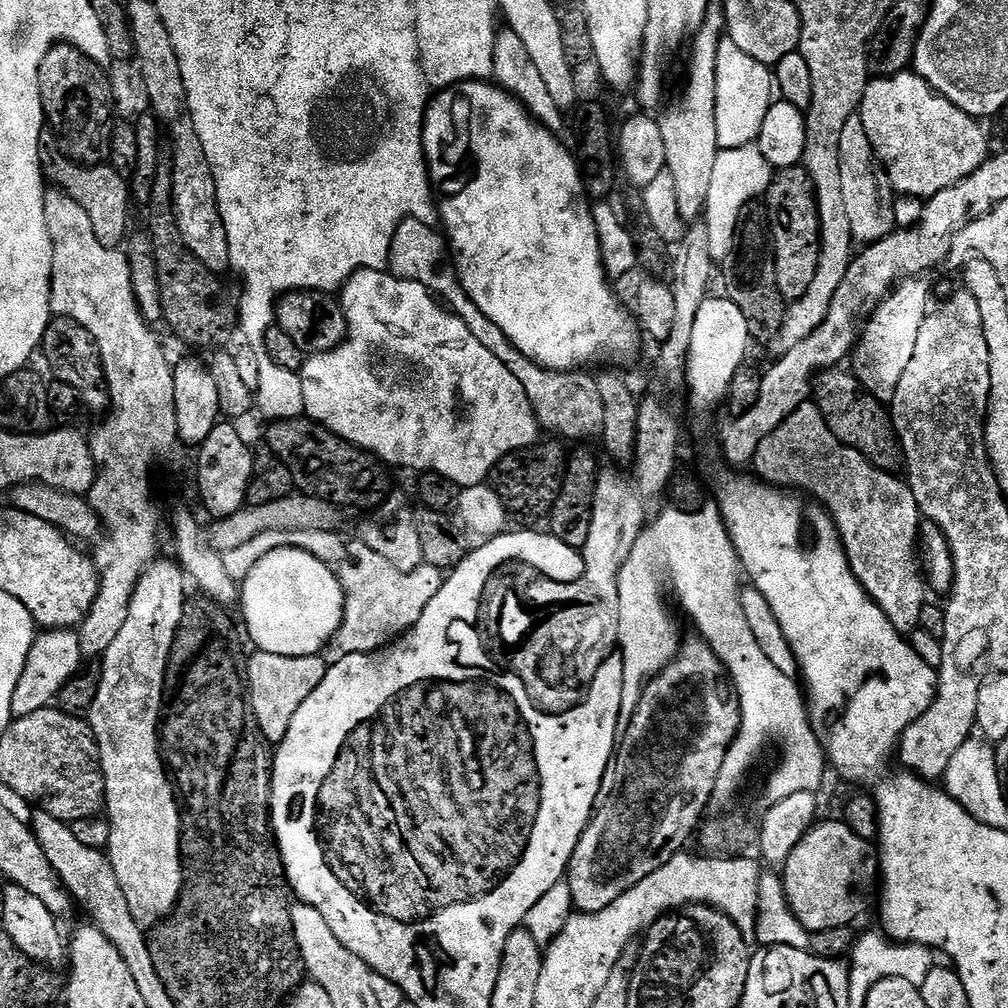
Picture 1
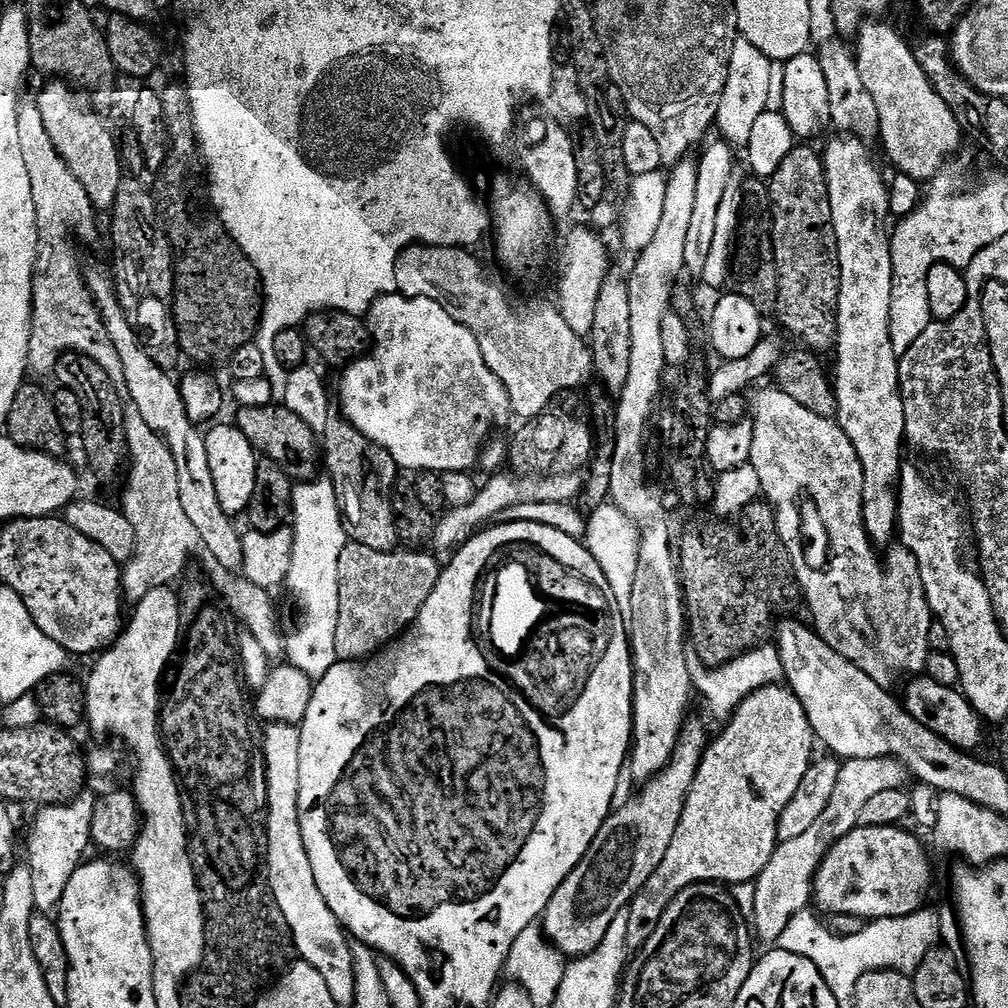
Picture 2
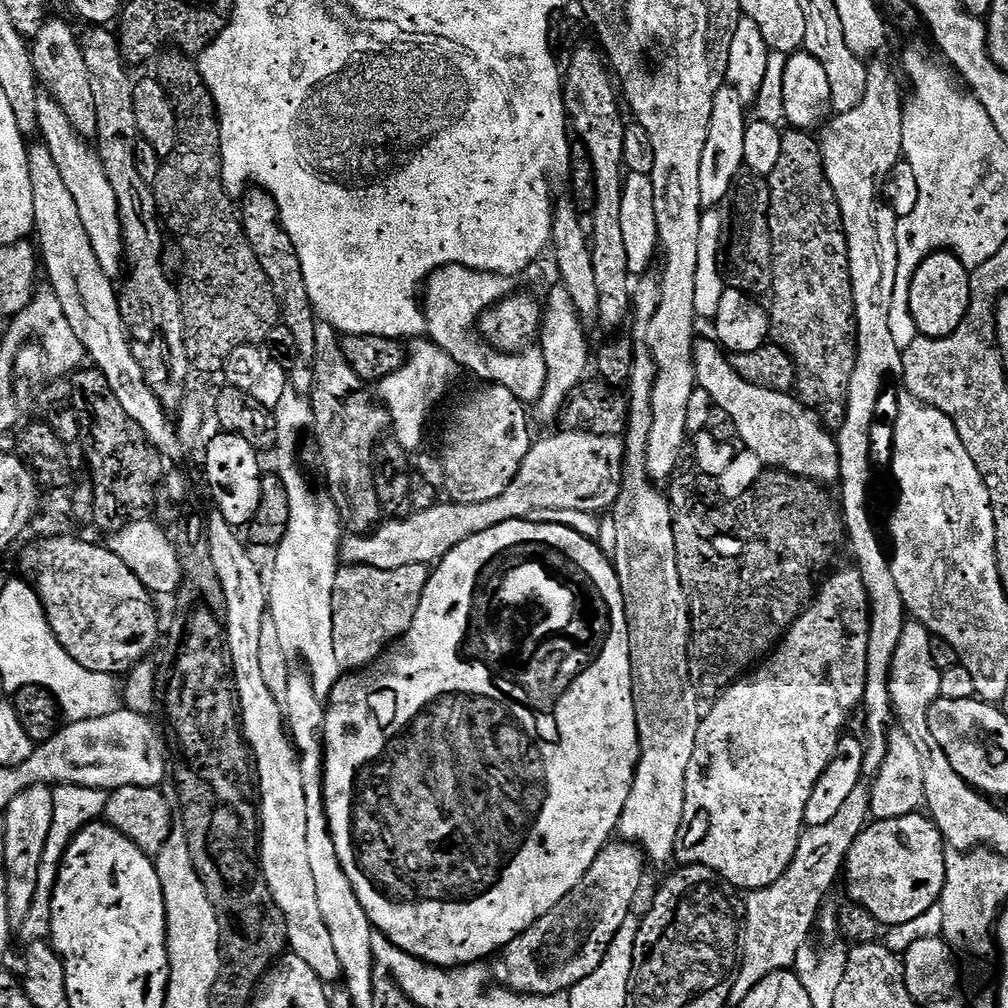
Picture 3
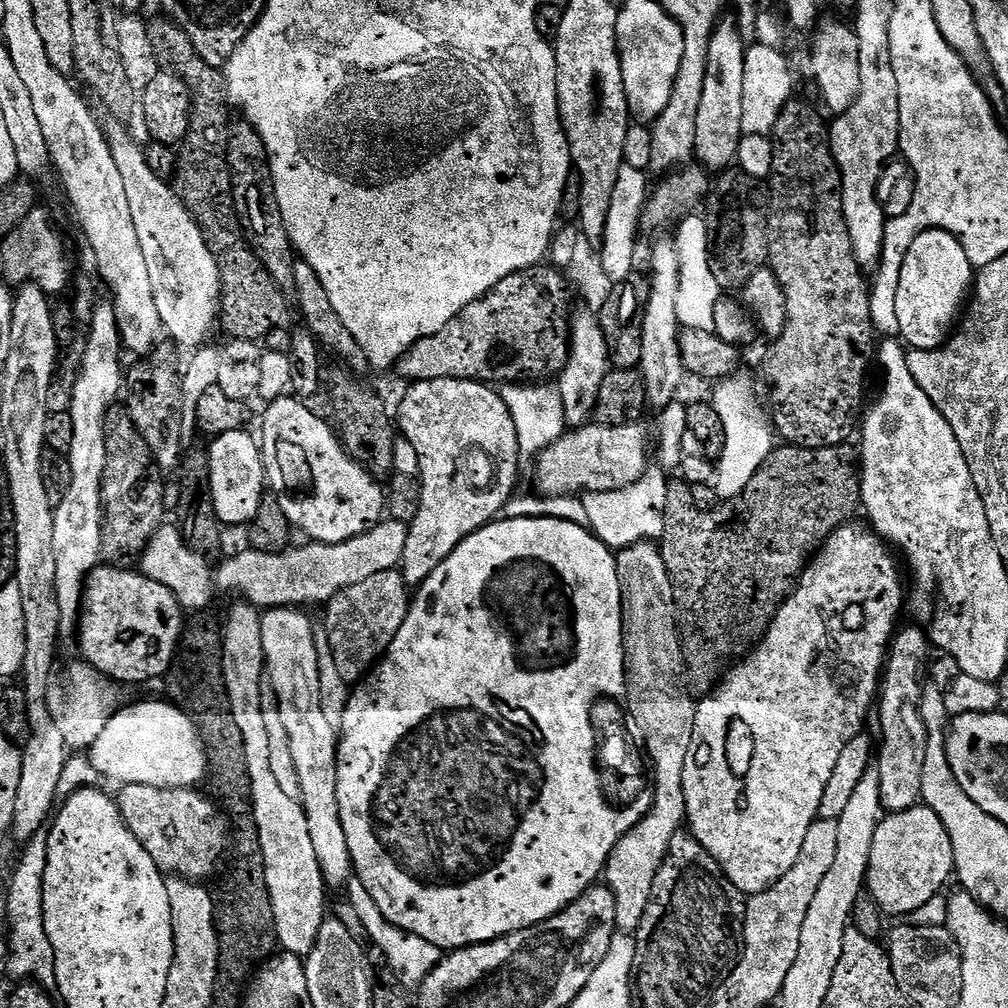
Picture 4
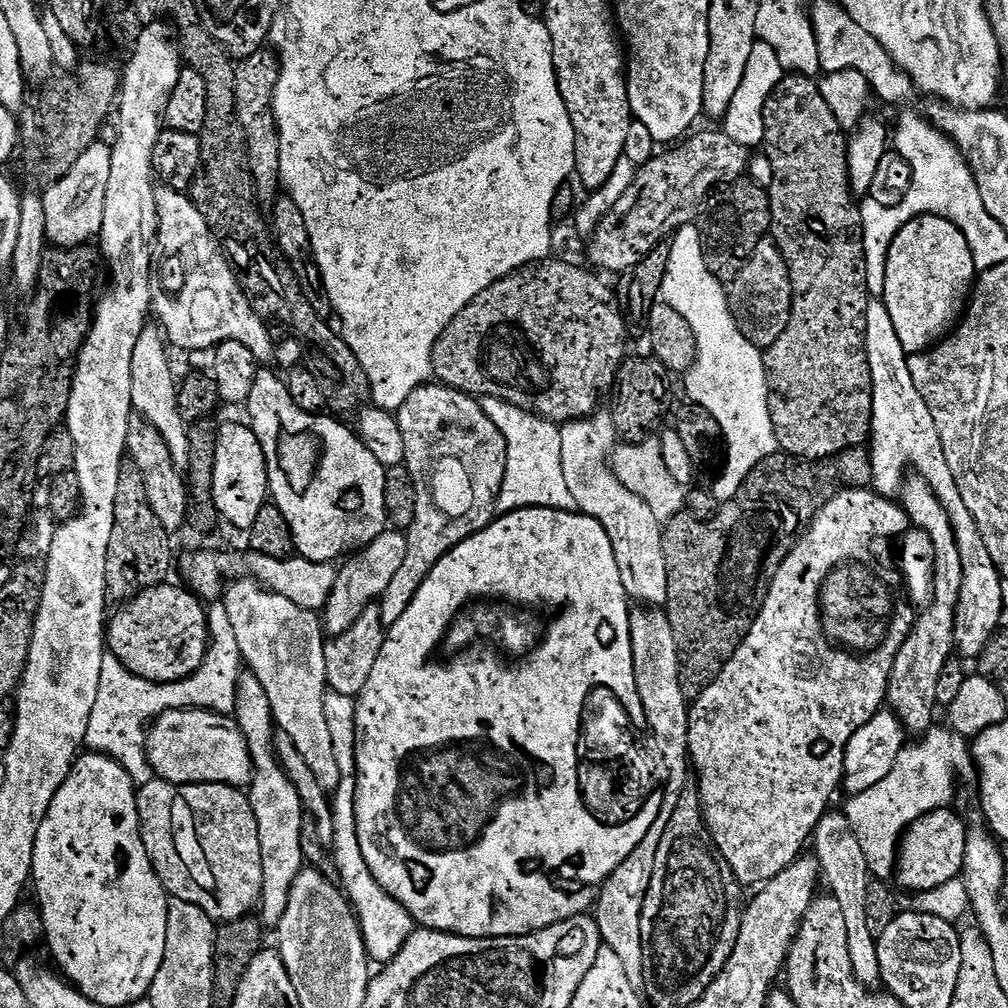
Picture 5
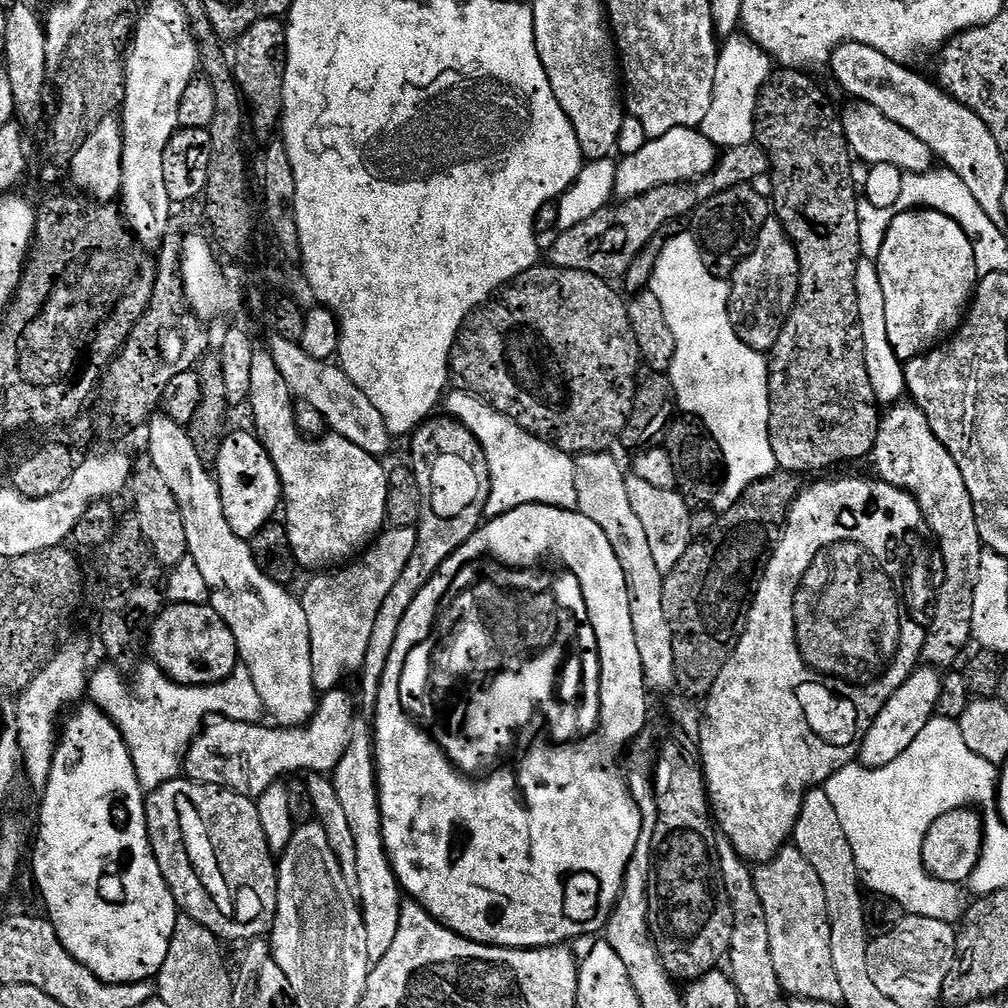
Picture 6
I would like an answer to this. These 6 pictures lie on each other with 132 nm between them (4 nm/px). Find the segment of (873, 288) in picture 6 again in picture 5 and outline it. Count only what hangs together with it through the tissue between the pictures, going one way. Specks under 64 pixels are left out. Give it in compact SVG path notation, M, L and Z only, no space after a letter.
M872 298L869 299L868 309L866 310L866 350L868 351L868 361L870 362L870 374L872 375L872 435L870 437L870 451L872 454L872 483L871 487L875 491L879 492L882 496L889 498L895 497L896 491L900 488L900 472L904 472L907 468L913 468L916 471L915 475L919 479L925 480L928 487L932 489L932 493L940 500L940 504L946 510L946 514L950 518L952 523L952 529L956 535L956 541L958 542L958 554L962 554L962 590L960 591L960 597L958 598L958 606L956 607L956 621L954 622L954 634L956 635L955 651L964 658L975 658L982 654L982 650L990 642L990 638L996 635L998 629L1001 627L1000 615L1002 614L1002 586L1004 582L1000 575L1000 571L994 566L994 562L990 558L990 550L986 546L986 542L982 542L982 534L978 530L975 518L970 514L970 510L966 506L966 502L962 502L962 494L960 488L956 485L956 479L954 474L950 470L950 466L946 462L946 454L944 453L944 447L942 446L942 438L938 434L936 429L936 423L934 418L930 414L930 410L926 406L926 402L922 398L922 394L918 394L918 390L914 386L914 378L910 378L910 370L908 369L908 357L909 353L905 352L902 342L898 342L898 333L894 331L894 322L890 322L890 314L886 310L883 299Z

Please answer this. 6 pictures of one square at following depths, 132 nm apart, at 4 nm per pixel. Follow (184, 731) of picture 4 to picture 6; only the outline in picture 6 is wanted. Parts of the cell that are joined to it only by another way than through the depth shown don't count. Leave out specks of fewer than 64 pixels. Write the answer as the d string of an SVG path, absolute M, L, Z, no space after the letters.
M344 691L323 693L312 719L295 728L263 728L264 724L260 722L223 718L217 719L217 724L209 723L188 745L188 751L184 753L183 775L194 783L226 787L240 795L259 798L271 784L289 774L335 773L338 762L342 762L346 750L352 744L352 734L358 723L357 701L354 696L352 701L351 694Z

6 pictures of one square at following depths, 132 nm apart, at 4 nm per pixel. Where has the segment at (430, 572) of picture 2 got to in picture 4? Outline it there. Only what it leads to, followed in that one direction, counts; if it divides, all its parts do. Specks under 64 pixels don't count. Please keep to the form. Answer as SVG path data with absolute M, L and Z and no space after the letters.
M399 570L374 574L371 578L358 582L358 586L350 586L342 590L334 599L328 601L326 605L328 617L325 618L323 627L328 634L334 667L350 686L363 680L372 671L377 661L391 648L398 630L402 630L408 623L409 603L410 589L404 580L404 575Z

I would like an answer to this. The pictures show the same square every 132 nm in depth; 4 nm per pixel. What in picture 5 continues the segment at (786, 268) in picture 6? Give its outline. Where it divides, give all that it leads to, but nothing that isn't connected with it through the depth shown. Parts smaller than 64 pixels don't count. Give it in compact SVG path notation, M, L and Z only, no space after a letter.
M765 238L754 246L754 254L742 266L742 270L726 288L728 309L736 328L743 336L761 350L766 350L782 338L782 330L790 322L792 313L792 283L786 262L778 250L775 240Z

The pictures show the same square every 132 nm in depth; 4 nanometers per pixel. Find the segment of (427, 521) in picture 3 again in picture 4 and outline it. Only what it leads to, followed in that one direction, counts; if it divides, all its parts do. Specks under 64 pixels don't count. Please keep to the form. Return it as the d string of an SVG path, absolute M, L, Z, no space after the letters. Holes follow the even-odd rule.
M589 422L582 428L565 431L558 442L554 442L547 452L543 453L540 468L552 472L548 480L547 495L570 496L589 492L623 492L631 489L644 476L648 468L648 432L643 423L633 422L622 426L606 426ZM384 518L366 534L346 542L304 542L301 548L292 546L278 554L245 550L217 570L216 584L224 592L241 592L247 603L255 604L260 610L304 606L300 604L324 606L342 590L358 586L365 578L393 571L406 550L407 537L407 523Z

